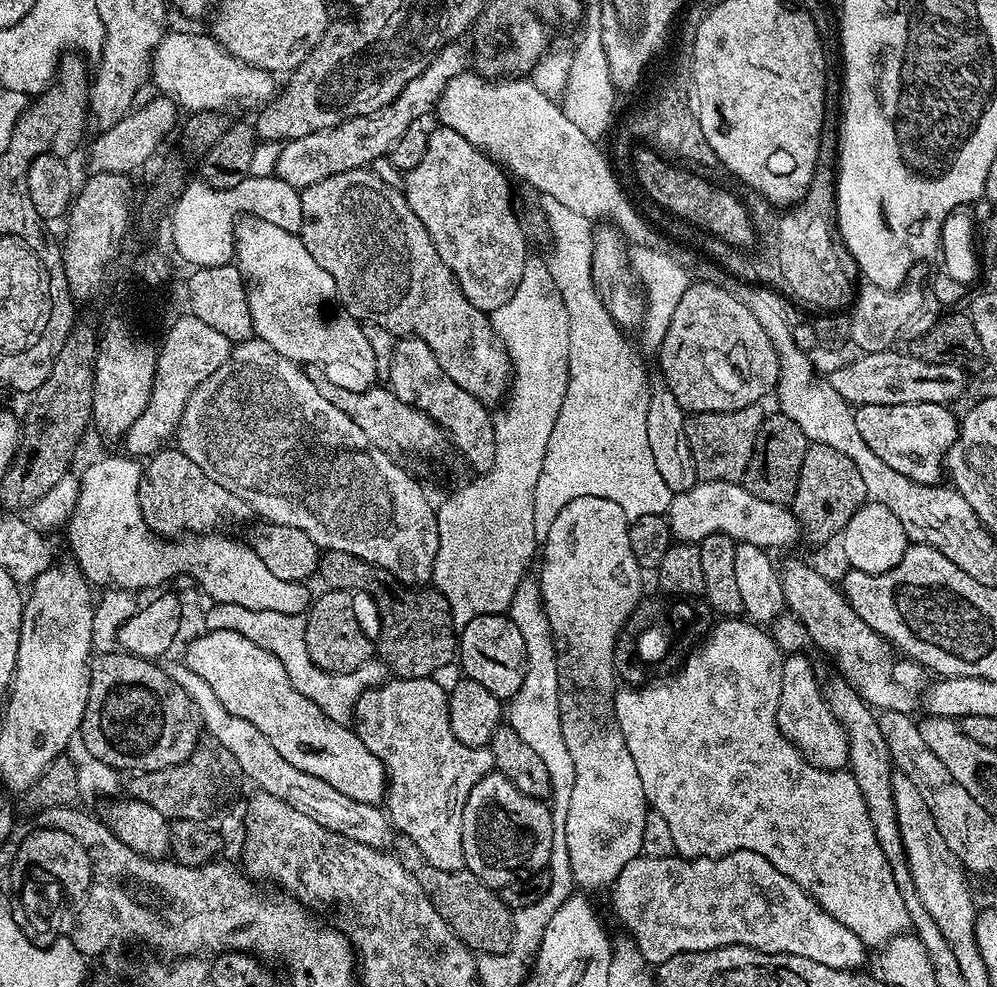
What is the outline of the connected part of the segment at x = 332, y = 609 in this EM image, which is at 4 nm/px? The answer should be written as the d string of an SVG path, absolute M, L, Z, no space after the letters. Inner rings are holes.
M324 590L320 597L318 595L311 601L304 621L306 622L306 654L310 656L310 662L318 666L323 672L333 672L334 674L350 674L350 670L358 670L374 656L374 640L366 629L360 625L360 620L356 617L356 604L353 593L343 590Z

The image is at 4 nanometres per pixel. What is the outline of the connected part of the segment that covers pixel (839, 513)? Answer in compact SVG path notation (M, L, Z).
M809 443L806 458L802 458L802 474L798 474L798 490L790 505L805 541L808 539L812 544L824 544L835 536L837 539L868 497L866 482L862 482L858 466L854 466L842 450Z

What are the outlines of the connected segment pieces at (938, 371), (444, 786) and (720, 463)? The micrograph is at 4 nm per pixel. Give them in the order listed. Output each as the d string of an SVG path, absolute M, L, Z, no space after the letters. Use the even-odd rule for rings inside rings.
M896 351L865 352L857 355L858 358L853 364L844 364L841 368L833 370L832 376L830 375L832 389L844 399L845 403L853 406L862 404L869 404L870 406L898 406L899 404L921 404L922 402L951 405L953 403L952 400L958 399L963 394L964 376L966 376L965 369L922 362L907 351Z
M389 678L376 688L366 690L358 698L354 713L356 736L370 750L370 754L384 763L386 773L386 815L393 829L408 836L426 854L426 858L438 870L458 872L464 868L462 854L462 814L470 790L487 772L496 767L491 747L466 746L454 738L448 718L448 693L438 686L435 678L426 680L402 680Z
M751 404L742 410L733 412L698 412L686 419L686 442L690 442L692 457L696 463L696 474L700 480L717 480L718 482L741 483L746 474L746 466L750 462L750 454L754 454L754 442L758 438L758 430L766 415L760 404Z

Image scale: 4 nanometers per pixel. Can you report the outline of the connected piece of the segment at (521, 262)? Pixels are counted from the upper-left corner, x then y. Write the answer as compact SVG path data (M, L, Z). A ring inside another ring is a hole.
M436 126L429 132L426 154L418 166L404 172L402 191L410 210L414 210L418 222L426 226L426 234L430 234L430 242L434 242L438 258L446 262L462 294L466 294L468 301L485 314L502 306L502 302L510 302L514 290L518 290L518 282L522 282L522 270L530 259L524 228L512 209L512 192L508 189L507 179L505 169L496 160L466 142L458 130L443 126Z

